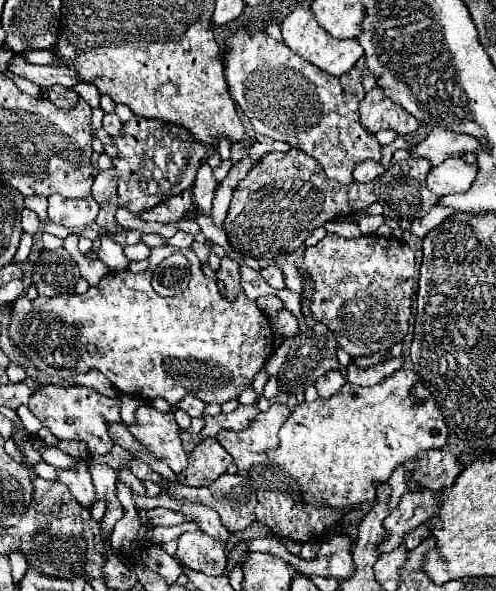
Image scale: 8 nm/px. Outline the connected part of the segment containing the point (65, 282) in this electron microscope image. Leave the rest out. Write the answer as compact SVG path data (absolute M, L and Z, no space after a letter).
M40 232L34 236L34 246L28 256L32 264L32 282L36 284L38 294L52 298L74 292L80 280L78 264L64 248L44 250L38 242L42 242Z

